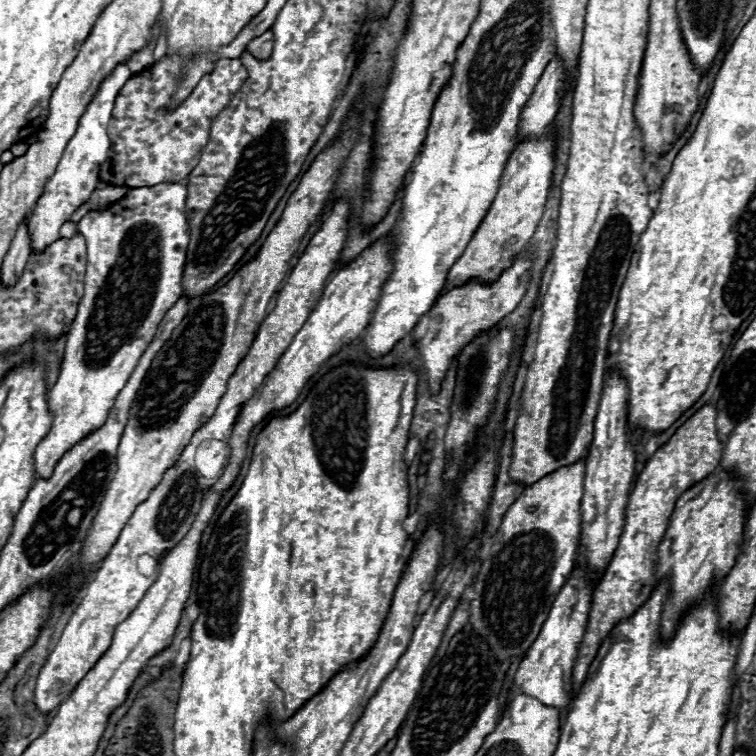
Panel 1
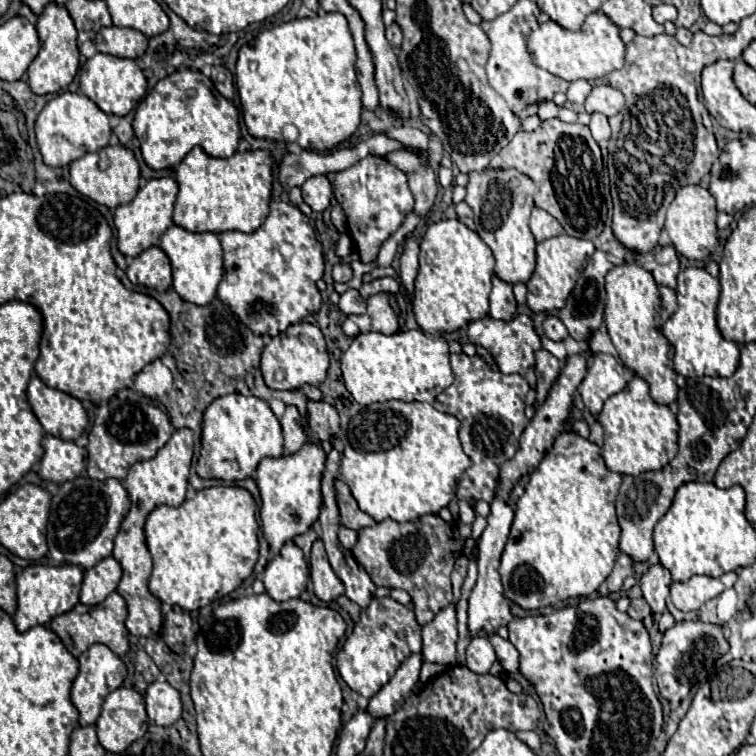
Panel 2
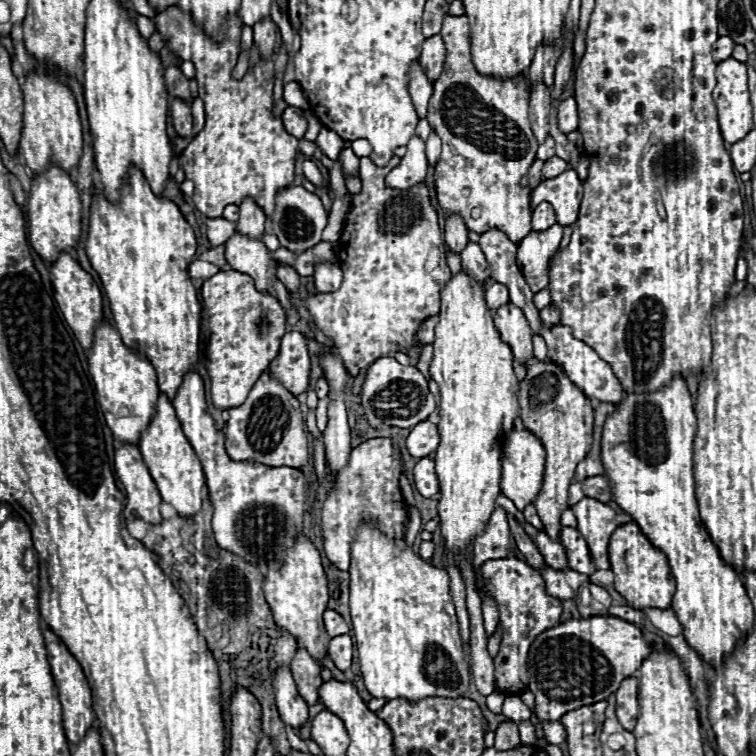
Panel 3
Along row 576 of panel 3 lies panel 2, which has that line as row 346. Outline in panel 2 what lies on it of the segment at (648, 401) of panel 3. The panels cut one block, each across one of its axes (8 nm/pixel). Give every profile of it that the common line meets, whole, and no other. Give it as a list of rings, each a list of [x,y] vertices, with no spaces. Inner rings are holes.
[[[686,268],[678,274],[676,294],[678,310],[662,326],[662,334],[674,346],[674,370],[682,376],[732,376],[740,360],[740,346],[726,340],[716,326],[718,278],[710,276],[704,268]]]

